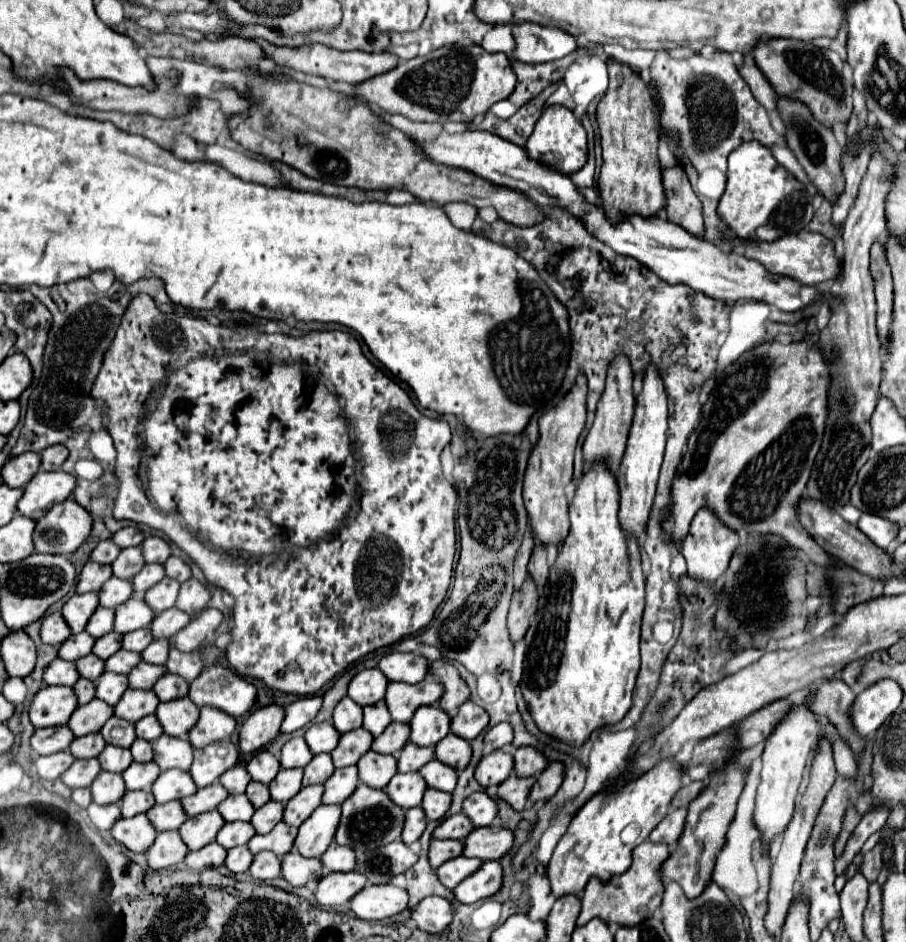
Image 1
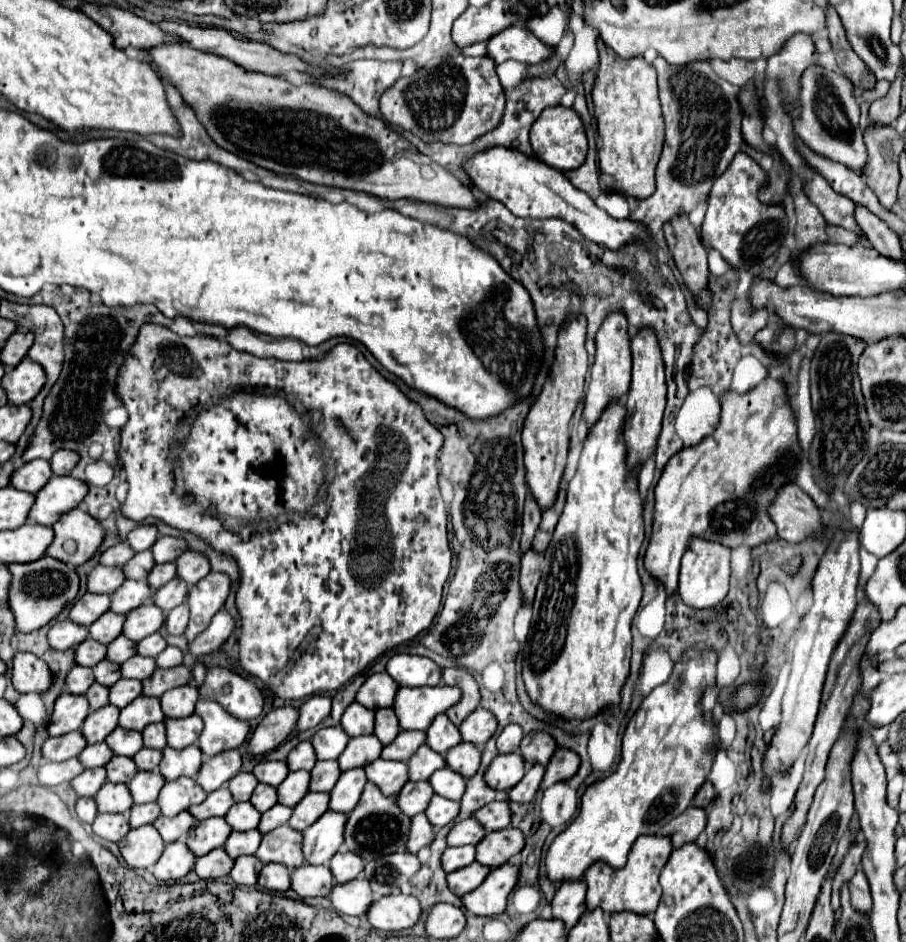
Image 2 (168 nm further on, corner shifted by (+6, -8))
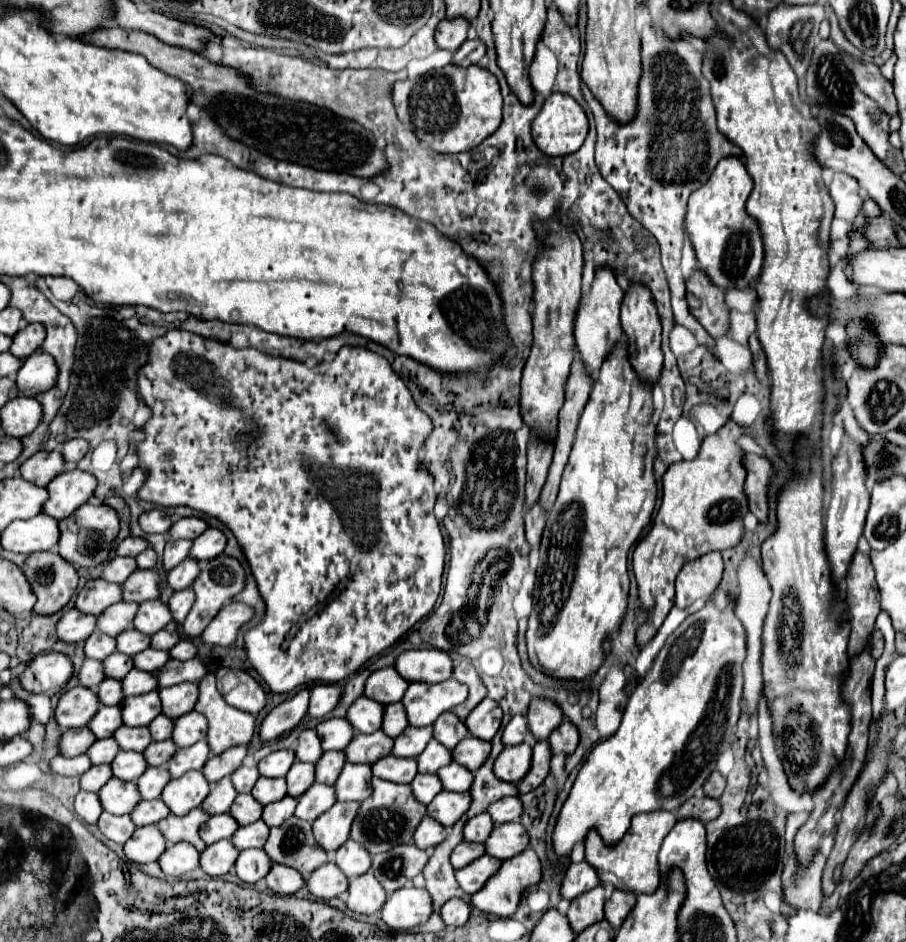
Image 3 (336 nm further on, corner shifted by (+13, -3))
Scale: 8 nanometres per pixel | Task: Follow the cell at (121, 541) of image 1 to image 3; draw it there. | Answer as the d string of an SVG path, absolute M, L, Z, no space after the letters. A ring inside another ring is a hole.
M150 510L140 516L138 524L140 524L142 532L146 532L146 534L164 534L170 530L172 520L162 510Z

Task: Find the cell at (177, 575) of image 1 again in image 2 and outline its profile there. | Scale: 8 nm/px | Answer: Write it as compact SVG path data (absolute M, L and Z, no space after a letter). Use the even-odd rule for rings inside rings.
M185 551L177 559L177 575L185 579L189 585L195 585L199 579L209 575L209 571L211 571L209 559L199 551Z

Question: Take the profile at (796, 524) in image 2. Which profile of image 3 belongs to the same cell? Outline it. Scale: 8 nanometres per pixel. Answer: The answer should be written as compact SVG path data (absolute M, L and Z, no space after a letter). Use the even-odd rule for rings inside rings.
M744 454L744 466L748 470L744 492L750 502L750 512L758 518L758 522L768 522L768 486L774 478L774 464L768 458L756 454Z

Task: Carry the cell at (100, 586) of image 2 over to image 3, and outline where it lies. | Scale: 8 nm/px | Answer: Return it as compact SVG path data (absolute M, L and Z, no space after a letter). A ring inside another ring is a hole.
M116 556L112 558L106 568L102 570L102 580L106 582L116 582L116 584L122 584L132 572L136 570L136 562L134 558L122 558L122 556Z

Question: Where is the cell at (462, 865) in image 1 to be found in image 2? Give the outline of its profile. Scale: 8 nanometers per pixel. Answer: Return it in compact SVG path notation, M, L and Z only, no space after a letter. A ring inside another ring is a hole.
M475 861L475 863L471 863L471 865L455 871L455 873L449 873L447 881L449 881L451 891L455 891L455 895L461 897L465 893L475 891L485 881L489 871L491 871L491 867L483 867L481 863Z

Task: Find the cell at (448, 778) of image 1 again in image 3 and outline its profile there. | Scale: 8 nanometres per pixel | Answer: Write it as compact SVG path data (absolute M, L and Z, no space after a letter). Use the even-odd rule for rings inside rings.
M456 762L440 768L436 774L438 774L444 790L450 790L450 792L468 792L468 788L472 786L472 772L466 770L464 766L456 764Z

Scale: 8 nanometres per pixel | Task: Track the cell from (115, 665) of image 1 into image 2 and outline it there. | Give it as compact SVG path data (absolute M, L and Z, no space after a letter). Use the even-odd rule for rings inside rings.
M135 655L131 659L127 659L127 663L121 665L121 671L123 671L123 677L127 679L149 679L151 673L157 669L157 663L153 657L141 657L141 655Z

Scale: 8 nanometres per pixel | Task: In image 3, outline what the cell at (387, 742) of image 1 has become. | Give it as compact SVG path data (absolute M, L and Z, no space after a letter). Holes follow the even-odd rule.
M408 726L404 730L404 734L394 738L392 754L394 756L404 756L404 758L408 758L408 756L416 758L420 754L420 750L426 748L430 738L432 738L432 726L424 726L424 728Z

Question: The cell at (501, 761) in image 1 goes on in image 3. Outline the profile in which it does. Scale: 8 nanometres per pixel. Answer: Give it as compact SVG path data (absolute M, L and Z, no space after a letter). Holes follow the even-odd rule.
M528 742L508 746L500 752L500 756L494 762L494 774L504 782L518 782L530 768L532 758L532 746Z

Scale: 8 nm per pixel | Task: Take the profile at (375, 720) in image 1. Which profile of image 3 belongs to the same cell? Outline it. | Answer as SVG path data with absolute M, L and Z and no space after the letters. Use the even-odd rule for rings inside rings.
M400 702L388 704L388 706L384 708L384 718L382 718L382 730L384 730L384 734L388 734L390 738L394 738L394 736L398 736L406 726L408 726L408 720L406 720L404 706L402 706Z

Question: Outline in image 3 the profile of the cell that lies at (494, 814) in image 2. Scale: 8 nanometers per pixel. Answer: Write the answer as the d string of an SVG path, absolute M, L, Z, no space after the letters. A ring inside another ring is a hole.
M518 796L502 798L502 800L494 802L494 804L488 808L488 814L492 816L492 822L494 822L494 824L504 824L504 822L520 820L522 802L520 802Z

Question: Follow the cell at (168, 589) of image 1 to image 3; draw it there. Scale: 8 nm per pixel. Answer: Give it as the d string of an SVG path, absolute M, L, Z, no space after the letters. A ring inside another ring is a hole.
M186 558L180 566L172 568L166 574L166 582L174 592L178 592L192 586L192 582L196 580L196 574L198 574L198 562L194 558Z

